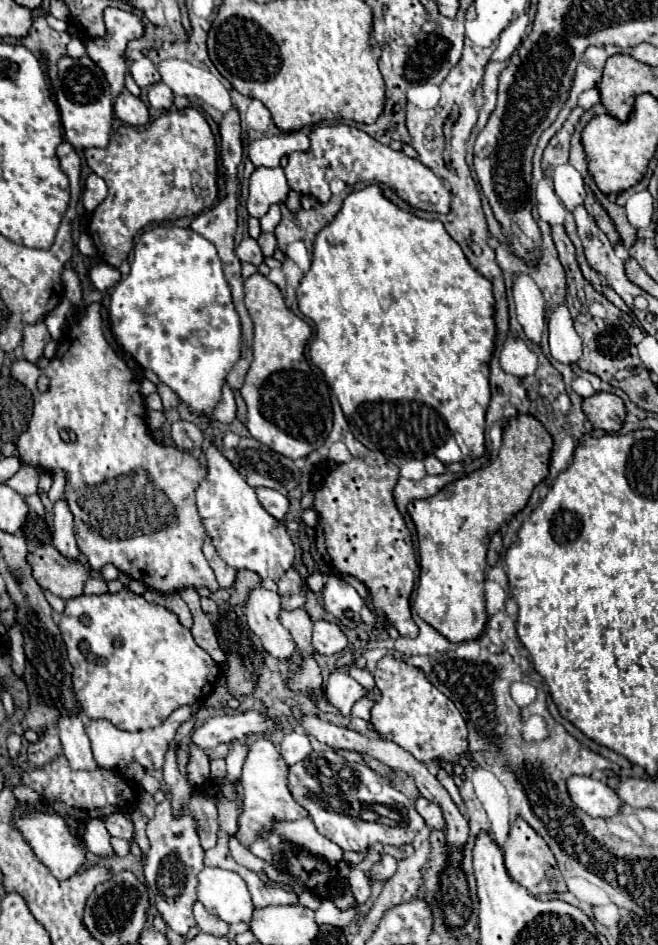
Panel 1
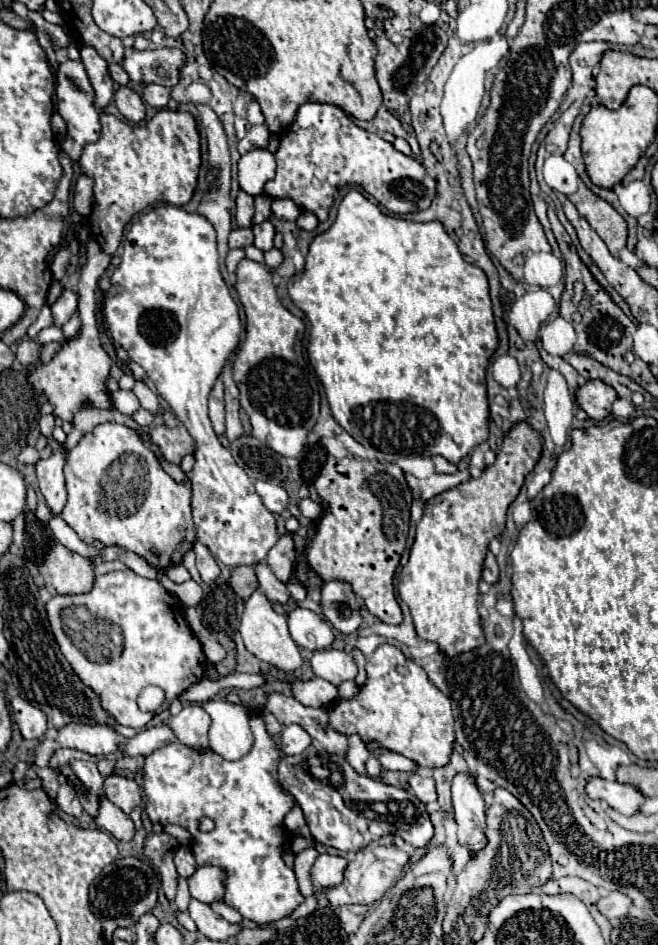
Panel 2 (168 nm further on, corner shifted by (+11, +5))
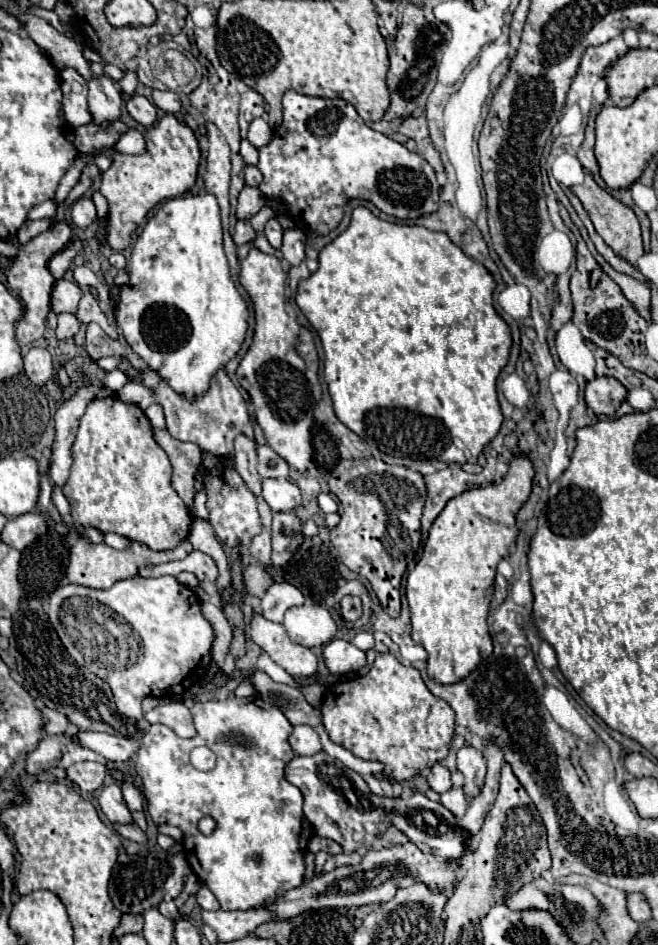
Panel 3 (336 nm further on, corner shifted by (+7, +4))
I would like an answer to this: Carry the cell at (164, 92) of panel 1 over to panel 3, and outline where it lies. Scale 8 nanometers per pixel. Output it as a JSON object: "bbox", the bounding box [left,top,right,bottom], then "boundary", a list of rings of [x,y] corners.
{"bbox":[153,89,181,113],"boundary":[[[153,89],[153,103],[163,109],[165,113],[177,113],[181,109],[181,101],[179,101],[179,95],[175,91],[159,91],[159,89]]]}

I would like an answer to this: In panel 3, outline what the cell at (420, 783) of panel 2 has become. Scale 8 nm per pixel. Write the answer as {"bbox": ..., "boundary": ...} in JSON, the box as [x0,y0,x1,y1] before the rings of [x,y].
{"bbox":[427,765,451,793],"boundary":[[[435,765],[427,773],[427,783],[435,793],[445,793],[451,789],[451,773],[443,765]]]}

